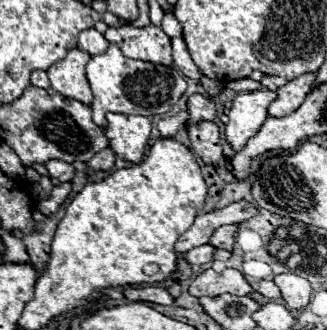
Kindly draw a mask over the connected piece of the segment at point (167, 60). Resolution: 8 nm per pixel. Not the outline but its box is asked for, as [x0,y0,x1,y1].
[104,26,172,66]

